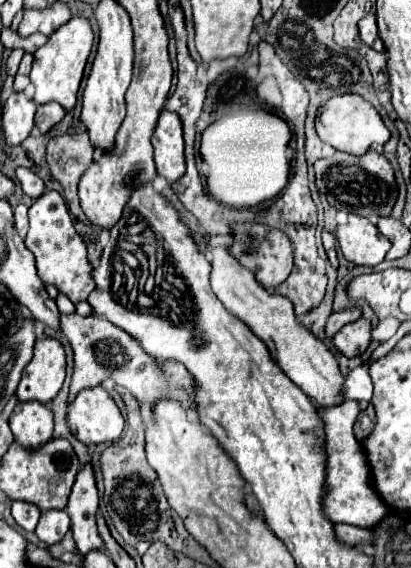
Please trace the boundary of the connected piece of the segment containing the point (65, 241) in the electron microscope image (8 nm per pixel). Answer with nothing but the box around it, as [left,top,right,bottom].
[26,189,94,303]

